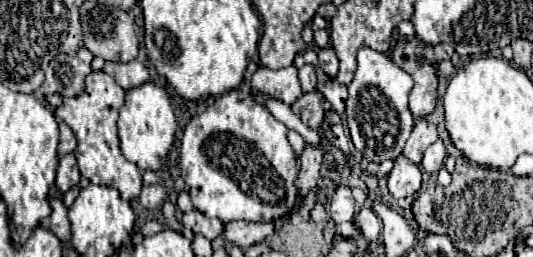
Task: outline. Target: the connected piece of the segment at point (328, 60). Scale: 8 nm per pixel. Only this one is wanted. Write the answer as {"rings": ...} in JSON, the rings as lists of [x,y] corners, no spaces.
{"rings":[[[327,46],[327,48],[319,50],[317,58],[319,58],[319,68],[321,68],[327,76],[333,78],[333,76],[337,74],[337,70],[339,70],[339,60],[337,60],[337,56],[335,56],[335,50],[333,50],[331,46]]]}

